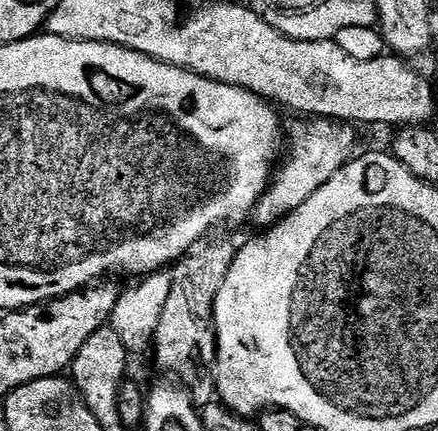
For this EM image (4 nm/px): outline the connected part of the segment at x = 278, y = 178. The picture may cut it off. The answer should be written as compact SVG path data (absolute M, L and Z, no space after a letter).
M325 117L295 120L299 121L293 122L291 130L288 128L285 133L285 156L278 162L270 185L255 205L253 221L263 231L297 211L297 207L301 207L301 203L305 203L309 195L321 191L321 187L325 187L325 183L329 183L329 179L333 179L333 175L337 175L337 171L341 171L341 167L352 160L356 152L357 129L354 124Z

